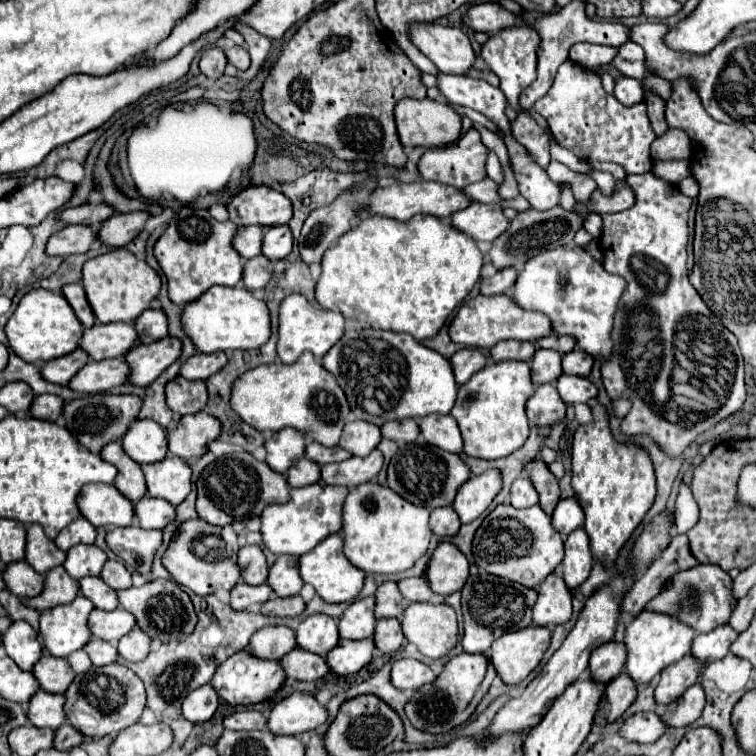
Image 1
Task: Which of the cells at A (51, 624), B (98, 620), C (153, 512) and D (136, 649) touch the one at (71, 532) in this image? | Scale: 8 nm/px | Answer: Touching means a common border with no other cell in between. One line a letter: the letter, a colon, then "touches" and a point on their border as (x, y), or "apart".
A: apart
B: apart
C: apart
D: apart

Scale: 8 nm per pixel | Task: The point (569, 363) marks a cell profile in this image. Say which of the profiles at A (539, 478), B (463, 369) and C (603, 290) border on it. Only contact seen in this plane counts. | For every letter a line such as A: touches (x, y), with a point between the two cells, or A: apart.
A: apart
B: apart
C: touches (585, 352)

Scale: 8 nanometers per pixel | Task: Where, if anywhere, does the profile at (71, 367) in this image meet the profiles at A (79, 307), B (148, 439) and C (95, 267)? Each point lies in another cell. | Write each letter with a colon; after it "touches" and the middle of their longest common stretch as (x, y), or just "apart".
A: apart
B: apart
C: apart

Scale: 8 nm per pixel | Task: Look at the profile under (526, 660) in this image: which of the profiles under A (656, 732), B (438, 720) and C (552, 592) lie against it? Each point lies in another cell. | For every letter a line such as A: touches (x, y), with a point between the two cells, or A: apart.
A: apart
B: touches (492, 665)
C: touches (539, 625)

